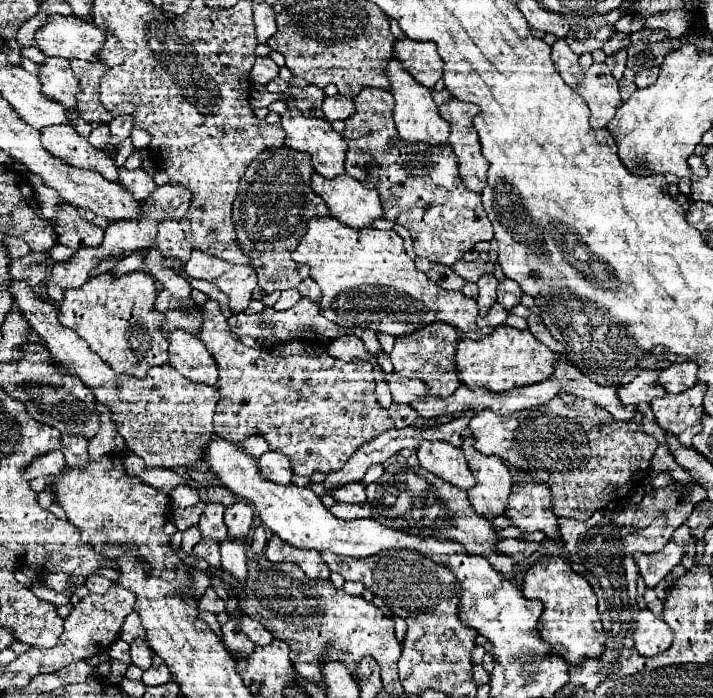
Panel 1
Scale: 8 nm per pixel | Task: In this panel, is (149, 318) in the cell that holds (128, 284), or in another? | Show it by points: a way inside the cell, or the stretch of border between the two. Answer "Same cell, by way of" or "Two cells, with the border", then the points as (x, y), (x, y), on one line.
Same cell, by way of (147, 318)

